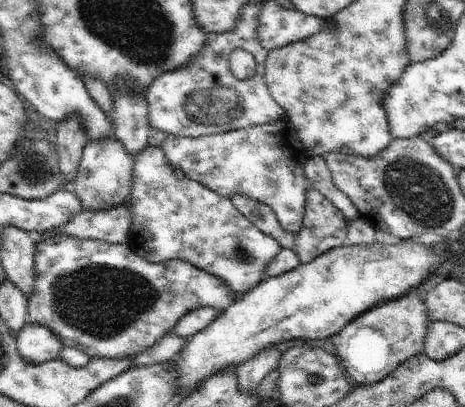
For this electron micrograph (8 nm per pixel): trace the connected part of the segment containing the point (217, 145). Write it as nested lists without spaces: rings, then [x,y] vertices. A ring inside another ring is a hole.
[[[287,117],[277,119],[275,123],[197,138],[169,134],[160,147],[173,167],[181,169],[211,191],[225,198],[247,195],[254,201],[269,205],[283,231],[297,236],[303,230],[306,194],[310,187],[304,170],[310,154]]]

